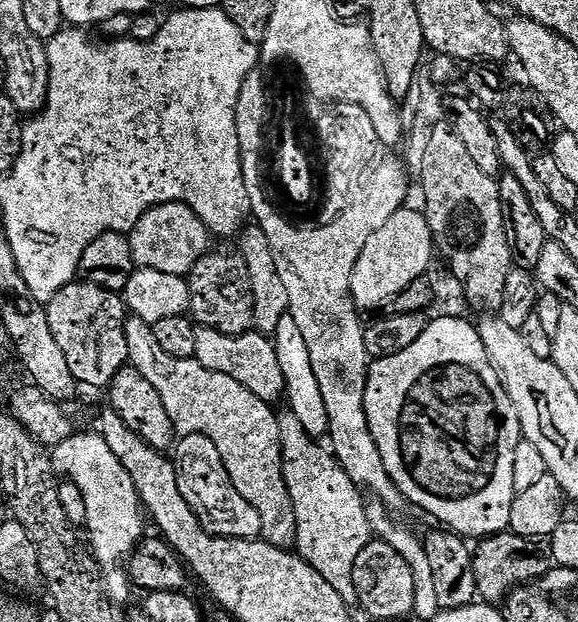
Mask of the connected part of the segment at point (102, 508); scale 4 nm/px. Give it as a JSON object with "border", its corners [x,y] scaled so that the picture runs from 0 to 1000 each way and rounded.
{"border":[[[170,695],[125,698],[119,707],[93,719],[92,741],[97,757],[114,765],[126,778],[133,778],[133,785],[140,785],[140,797],[147,797],[151,825],[147,852],[149,857],[157,857],[156,883],[164,887],[192,884],[192,904],[199,910],[189,907],[178,910],[178,936],[185,941],[185,960],[199,971],[223,966],[230,937],[227,924],[213,908],[216,899],[234,886],[235,878],[251,863],[247,854],[251,822],[247,809],[240,805],[240,793],[230,772],[223,772],[223,759],[216,759],[209,740],[196,733],[196,720],[182,714],[176,698]]]}

